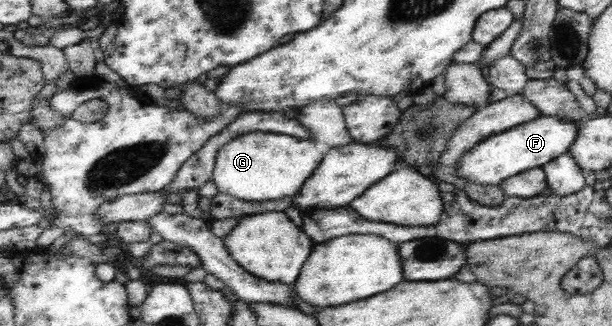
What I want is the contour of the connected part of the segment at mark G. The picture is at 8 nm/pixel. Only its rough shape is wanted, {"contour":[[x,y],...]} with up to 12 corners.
{"contour":[[248,132],[220,146],[219,193],[268,202],[299,192],[314,140]]}

